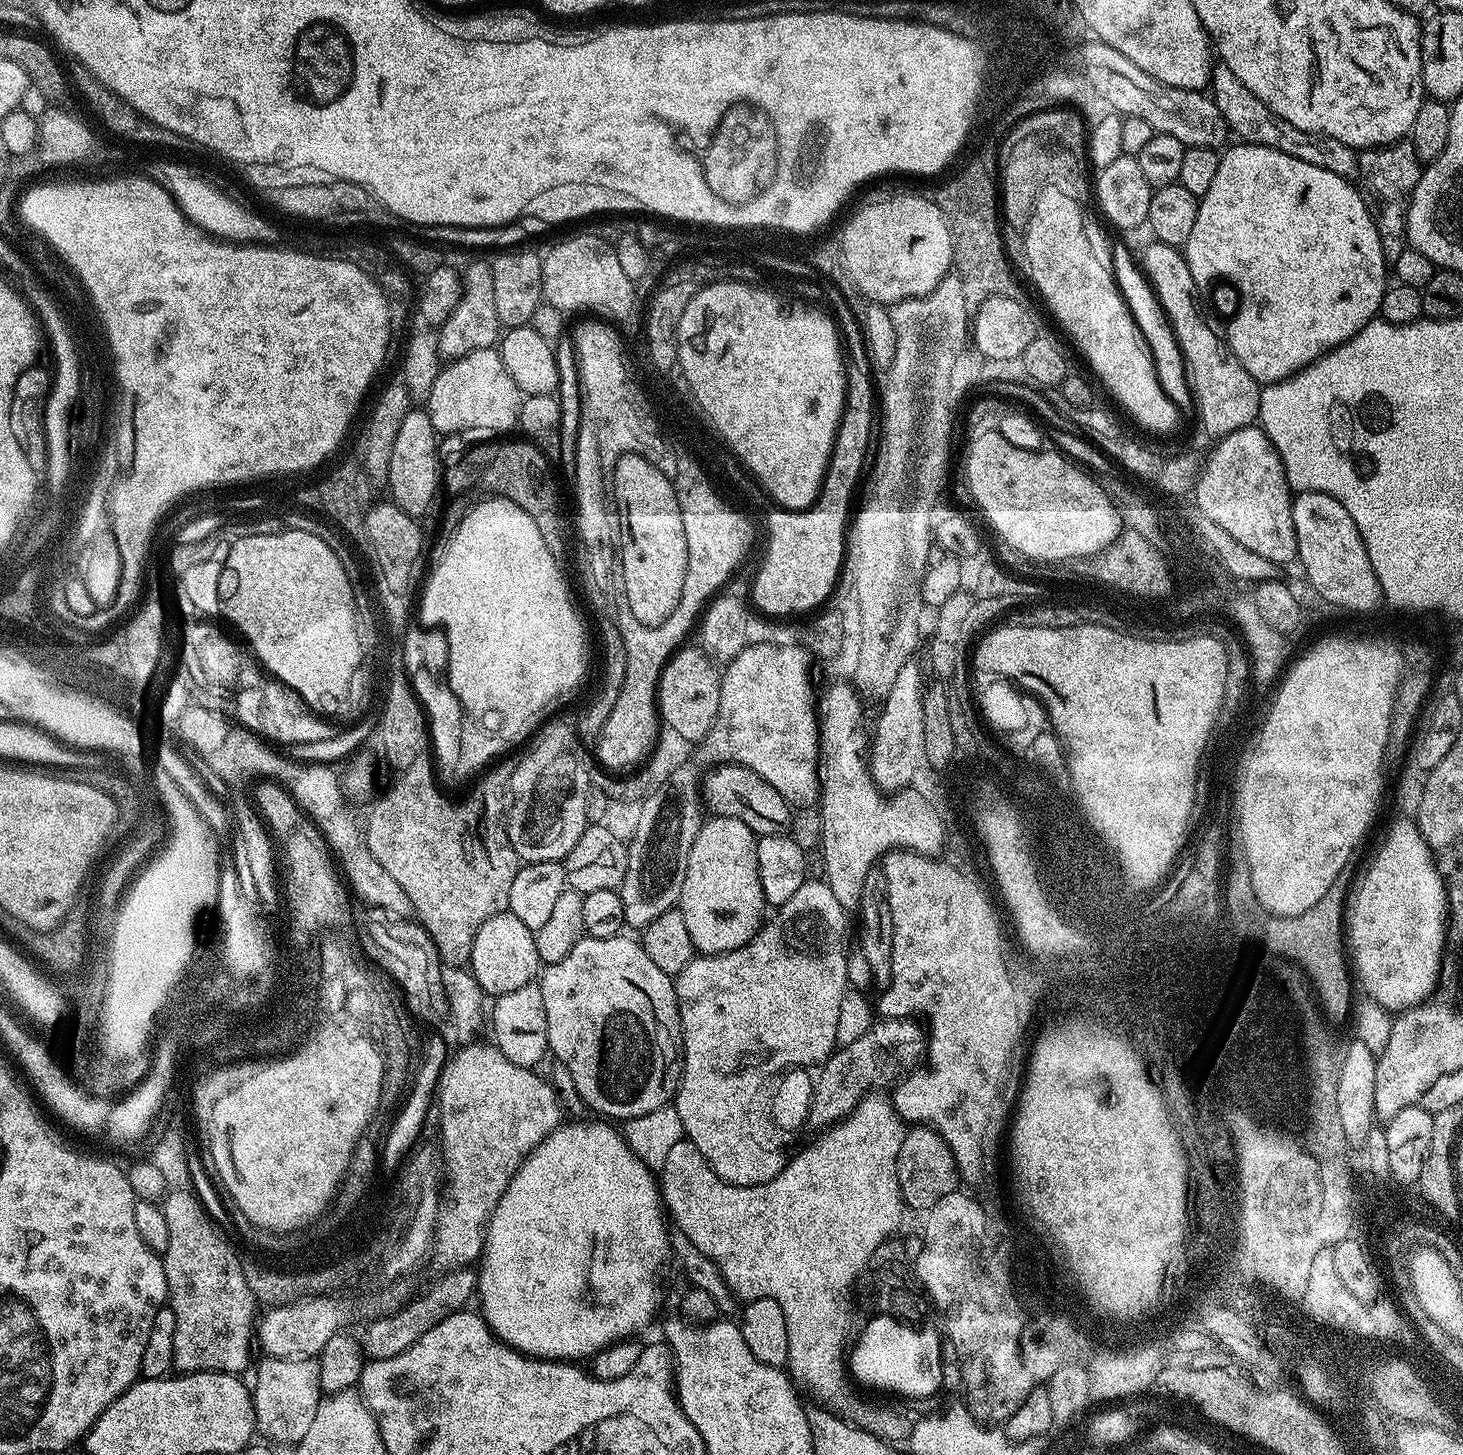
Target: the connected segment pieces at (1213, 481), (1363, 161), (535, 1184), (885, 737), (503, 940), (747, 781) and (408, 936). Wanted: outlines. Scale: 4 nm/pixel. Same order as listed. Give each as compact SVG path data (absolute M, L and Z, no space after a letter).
M1249 426L1223 437L1211 449L1207 459L1209 459L1208 464L1206 460L1206 465L1194 489L1196 508L1206 518L1210 518L1219 531L1225 532L1234 541L1246 546L1246 550L1254 550L1254 554L1262 558L1270 558L1270 562L1274 562L1277 566L1285 566L1284 564L1290 563L1291 560L1293 563L1297 559L1294 514L1292 513L1294 493L1288 487L1284 464L1264 429L1259 426Z
M1411 142L1386 144L1383 148L1370 148L1359 153L1360 175L1358 187L1368 207L1374 230L1382 242L1385 261L1391 262L1402 254L1408 239L1408 204L1412 200L1414 186L1418 186L1422 162L1416 156Z
M600 1118L592 1119L596 1120L580 1120L577 1124L564 1122L553 1127L524 1157L520 1169L512 1175L512 1180L497 1200L496 1209L488 1217L486 1225L484 1249L480 1254L476 1277L475 1291L478 1293L478 1300L480 1296L478 1311L500 1343L537 1360L584 1362L606 1346L635 1337L640 1334L636 1332L642 1331L651 1322L652 1315L660 1304L660 1295L664 1292L663 1286L660 1285L660 1275L664 1272L664 1263L667 1262L668 1256L670 1260L670 1224L666 1219L666 1209L662 1203L657 1177L653 1169L647 1168L642 1158L638 1158L638 1154L630 1150L623 1135L617 1129L615 1132L611 1128L611 1123Z
M914 664L904 667L895 679L890 694L884 697L882 714L876 724L874 740L868 750L869 775L873 785L883 793L895 794L907 789L910 785L910 774L918 764L918 758L924 758L925 732L922 730L922 706L924 705L924 686L921 684L920 672Z
M499 912L494 918L482 922L474 938L470 971L478 986L482 986L489 997L510 994L510 990L518 990L521 986L533 983L541 968L534 933L522 926L522 922L518 922L511 912Z
M724 764L715 770L717 772L702 784L702 800L712 816L738 818L738 822L746 822L757 837L782 836L793 831L792 805L782 798L782 794L778 794L778 790L774 790L774 786L770 786L770 782L766 782L766 778L754 774L754 770L743 768L741 764Z
M369 907L367 911L371 918L370 928L376 935L374 940L388 958L390 964L390 971L388 972L391 979L407 996L407 1007L411 1011L416 1010L424 1014L430 1013L434 1007L442 1008L446 1002L443 993L436 993L436 996L431 1000L434 990L439 989L444 964L437 952L437 947L434 946L433 939L429 936L429 932L417 921L391 916L382 907Z

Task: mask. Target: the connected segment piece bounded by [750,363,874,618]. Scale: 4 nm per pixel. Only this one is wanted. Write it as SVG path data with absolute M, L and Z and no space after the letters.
M849 363L846 368L846 383L844 385L844 411L848 413L848 416L845 416L843 413L840 415L840 424L836 427L836 440L832 444L832 456L828 459L828 471L824 474L824 482L820 486L820 494L816 498L815 504L810 508L805 508L803 510L785 510L784 513L777 516L772 516L771 520L771 532L772 532L772 545L771 545L771 555L768 555L768 563L764 565L764 572L760 576L760 584L755 584L754 587L750 589L751 599L754 601L756 599L756 604L761 608L762 611L768 615L768 618L786 618L782 616L796 616L799 612L808 612L811 608L819 609L821 605L828 600L829 596L832 595L833 589L836 586L838 579L840 578L841 565L844 562L845 554L845 537L846 529L850 523L850 507L848 508L848 503L853 503L854 493L857 491L856 488L856 479L861 476L866 468L866 461L870 456L870 448L868 452L868 442L872 436L874 436L874 424L872 428L872 380L873 377L870 375L869 369L865 367L863 363L852 364Z

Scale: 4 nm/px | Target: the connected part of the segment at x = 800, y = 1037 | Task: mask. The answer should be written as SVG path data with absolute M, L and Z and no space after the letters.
M809 878L802 886L798 886L798 891L790 897L790 902L781 904L775 909L776 917L773 920L771 917L749 944L738 950L723 952L721 956L697 955L674 977L682 1033L682 1075L680 1086L676 1089L674 1106L678 1110L678 1118L682 1118L686 1139L694 1146L698 1146L708 1165L727 1184L758 1186L773 1180L784 1168L780 1164L780 1156L768 1156L768 1152L756 1152L756 1148L748 1148L748 1144L744 1144L744 1136L740 1136L740 1108L744 1108L744 1100L748 1100L748 1096L756 1092L756 1084L760 1084L760 1076L764 1076L764 1072L772 1072L772 1068L780 1068L780 1064L788 1066L788 1060L817 1060L821 1065L837 1047L838 1010L842 1010L842 994L850 988L848 956L844 953L844 908L840 905L840 898L837 892L830 890L830 886L823 879Z

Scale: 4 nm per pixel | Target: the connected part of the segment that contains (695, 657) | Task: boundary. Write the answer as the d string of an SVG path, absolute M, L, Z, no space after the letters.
M703 647L683 648L672 653L660 676L658 712L668 716L668 720L679 728L684 736L694 739L702 732L708 732L716 720L722 672L719 667L716 669L717 661Z

